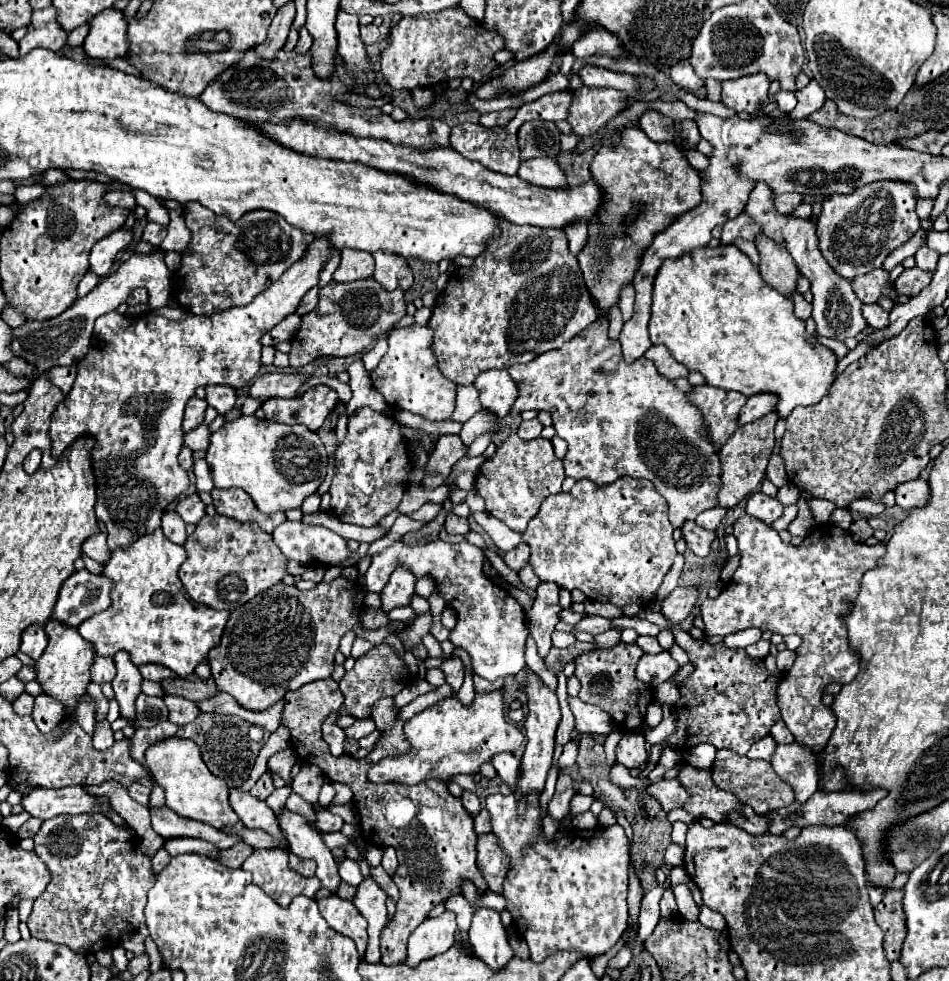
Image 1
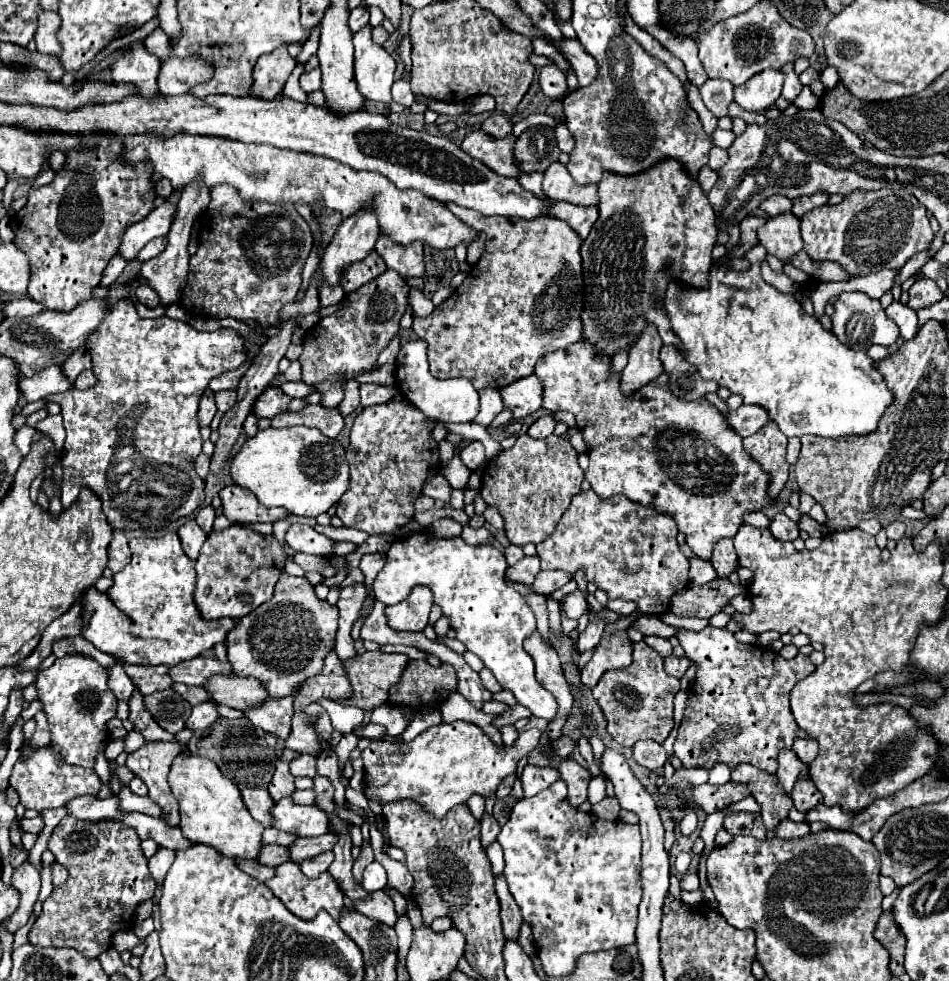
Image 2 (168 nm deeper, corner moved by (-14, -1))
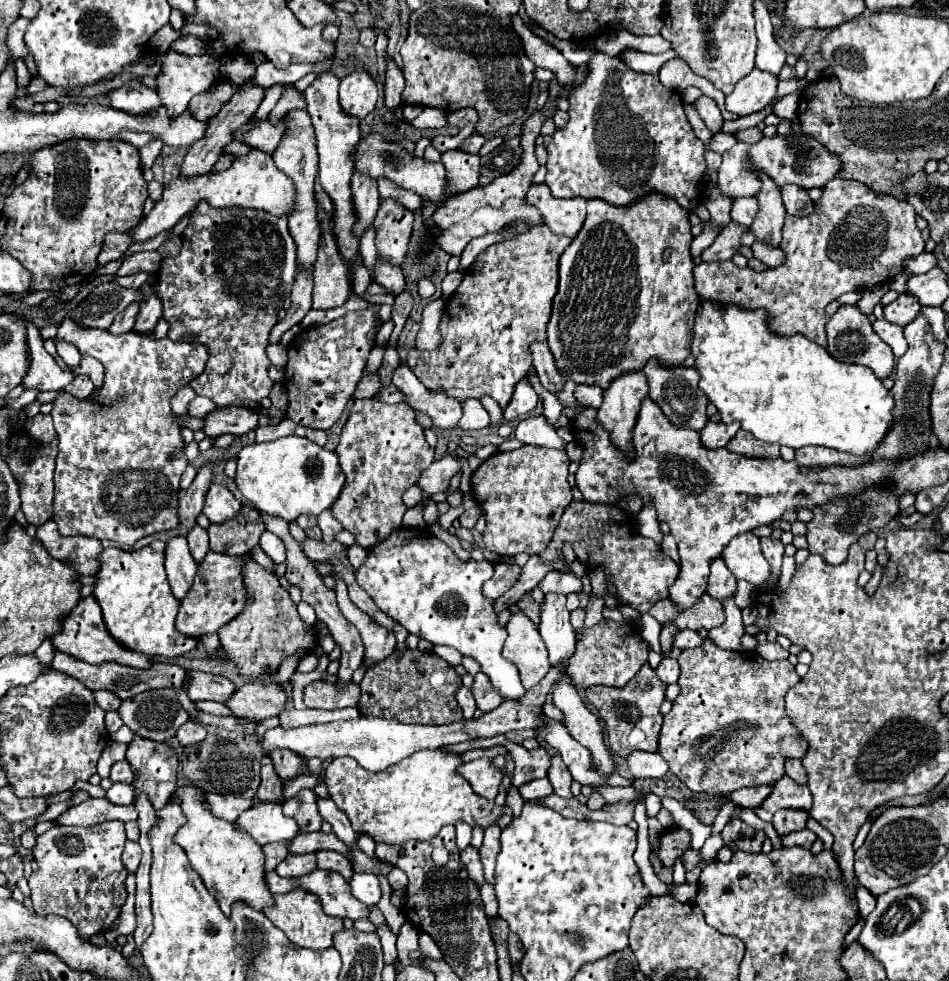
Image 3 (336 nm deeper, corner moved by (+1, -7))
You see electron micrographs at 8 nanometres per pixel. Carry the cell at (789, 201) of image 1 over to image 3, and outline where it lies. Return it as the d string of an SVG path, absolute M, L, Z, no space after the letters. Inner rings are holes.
M736 199L732 205L732 221L750 227L754 217L758 213L758 201L756 199Z

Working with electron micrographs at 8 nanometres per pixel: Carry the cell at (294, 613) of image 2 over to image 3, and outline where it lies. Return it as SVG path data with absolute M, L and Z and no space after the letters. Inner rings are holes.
M246 555L244 561L248 607L244 607L244 611L236 619L232 619L232 623L220 627L218 637L224 649L224 657L238 667L238 673L244 681L254 683L266 681L276 675L284 659L292 655L302 659L304 655L314 651L318 647L318 631L316 625L308 625L302 621L294 601L290 599L290 593L278 583L278 577L274 573L262 569L256 561L250 559L250 555Z

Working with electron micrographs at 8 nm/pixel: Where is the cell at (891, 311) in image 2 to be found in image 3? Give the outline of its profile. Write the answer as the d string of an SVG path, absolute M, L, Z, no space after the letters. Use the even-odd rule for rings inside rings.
M878 319L878 321L874 321L874 329L876 329L878 335L892 347L892 353L894 353L896 357L904 355L904 351L906 351L908 345L906 345L904 331L902 331L900 325L890 323L890 321L886 321L886 319Z

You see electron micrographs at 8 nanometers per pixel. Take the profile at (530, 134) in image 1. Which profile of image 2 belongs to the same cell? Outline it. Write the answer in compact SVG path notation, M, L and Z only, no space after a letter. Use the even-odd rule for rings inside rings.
M537 125L525 129L517 137L513 153L515 153L515 165L519 165L523 173L533 173L533 171L545 171L547 165L557 161L561 151L555 141L555 131L545 125Z

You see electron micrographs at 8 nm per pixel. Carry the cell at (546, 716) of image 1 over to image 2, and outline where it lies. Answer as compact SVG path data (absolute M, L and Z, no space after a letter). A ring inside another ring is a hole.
M539 631L531 633L531 637L527 637L523 647L535 661L537 681L549 693L553 693L557 703L559 703L559 711L557 711L555 721L551 721L545 729L549 739L559 739L561 737L561 729L563 729L563 725L565 725L565 721L567 721L567 717L571 713L571 705L573 705L573 695L571 695L569 685L567 685L567 681L563 677L559 655L557 655L555 647L539 635Z

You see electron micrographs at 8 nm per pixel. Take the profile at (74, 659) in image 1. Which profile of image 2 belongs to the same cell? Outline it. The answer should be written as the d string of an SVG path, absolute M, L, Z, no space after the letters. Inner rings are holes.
M67 655L57 659L53 667L37 675L37 699L43 705L51 729L51 747L67 765L93 769L97 753L109 741L107 721L117 713L117 699L107 687L107 669L85 655Z

